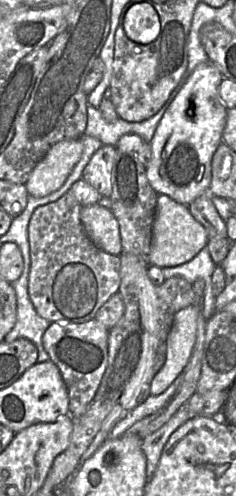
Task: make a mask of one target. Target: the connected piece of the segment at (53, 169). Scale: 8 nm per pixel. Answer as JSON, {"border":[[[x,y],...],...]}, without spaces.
{"border":[[[80,138],[54,144],[26,182],[28,194],[39,198],[57,191],[80,160],[82,152],[83,142]]]}

